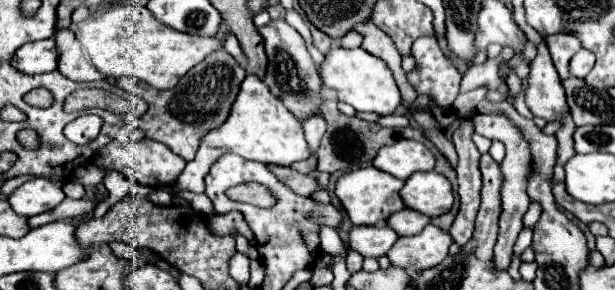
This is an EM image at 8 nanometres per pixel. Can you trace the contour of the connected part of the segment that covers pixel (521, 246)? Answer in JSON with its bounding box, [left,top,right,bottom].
[514,228,532,256]

